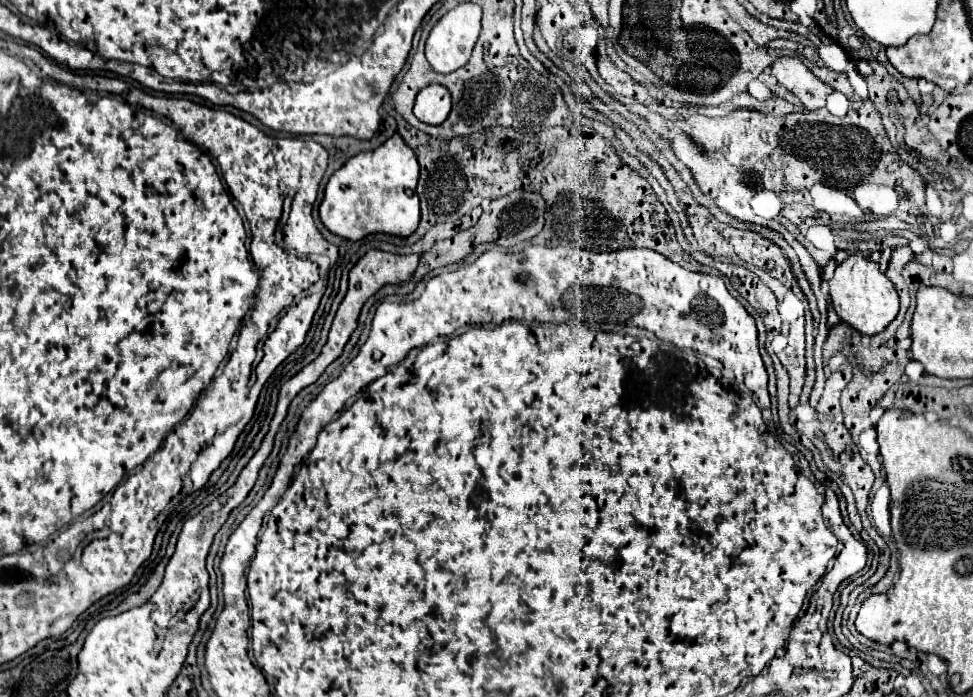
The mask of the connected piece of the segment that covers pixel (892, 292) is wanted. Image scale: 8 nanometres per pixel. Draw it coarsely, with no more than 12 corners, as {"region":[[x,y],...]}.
{"region":[[854,254],[836,266],[830,298],[842,322],[880,334],[898,294],[878,264]]}

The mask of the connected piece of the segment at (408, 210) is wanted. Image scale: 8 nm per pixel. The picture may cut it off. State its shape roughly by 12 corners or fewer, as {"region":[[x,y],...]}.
{"region":[[394,134],[326,184],[322,224],[344,240],[408,238],[418,160]]}

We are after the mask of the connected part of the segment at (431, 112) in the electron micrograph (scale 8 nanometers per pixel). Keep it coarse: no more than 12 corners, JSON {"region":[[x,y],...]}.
{"region":[[432,84],[418,92],[414,116],[442,124],[450,114],[450,94]]}

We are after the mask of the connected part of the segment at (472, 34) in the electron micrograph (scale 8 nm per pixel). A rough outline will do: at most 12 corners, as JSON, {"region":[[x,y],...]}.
{"region":[[464,2],[426,40],[434,72],[462,68],[480,34],[480,6]]}

